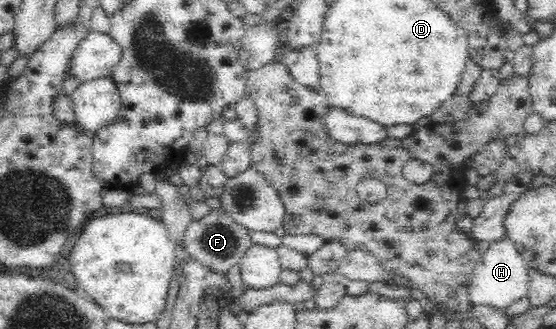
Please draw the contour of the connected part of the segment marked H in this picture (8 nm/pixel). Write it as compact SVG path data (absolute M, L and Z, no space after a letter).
M504 235L493 242L484 253L481 253L479 263L474 268L469 300L474 304L488 304L506 308L514 301L527 296L528 268L510 236Z

